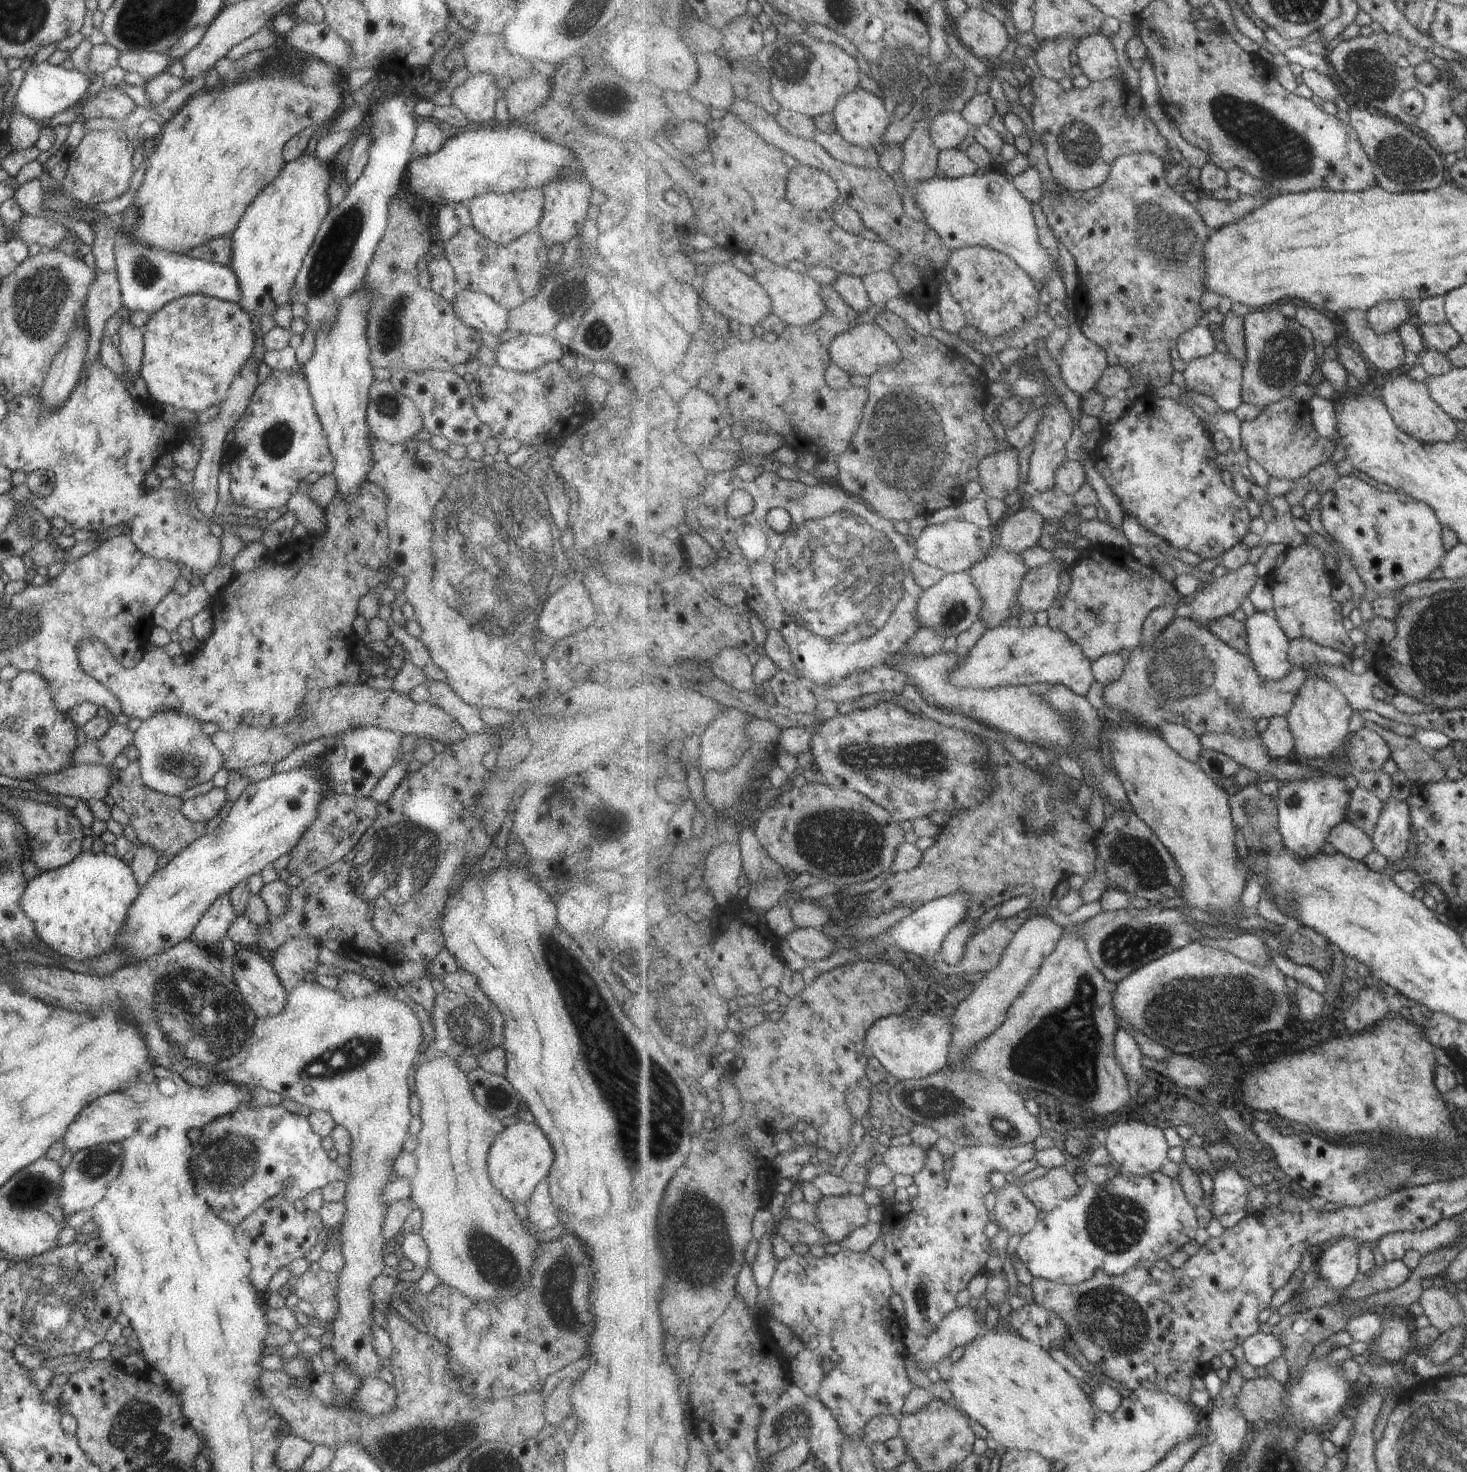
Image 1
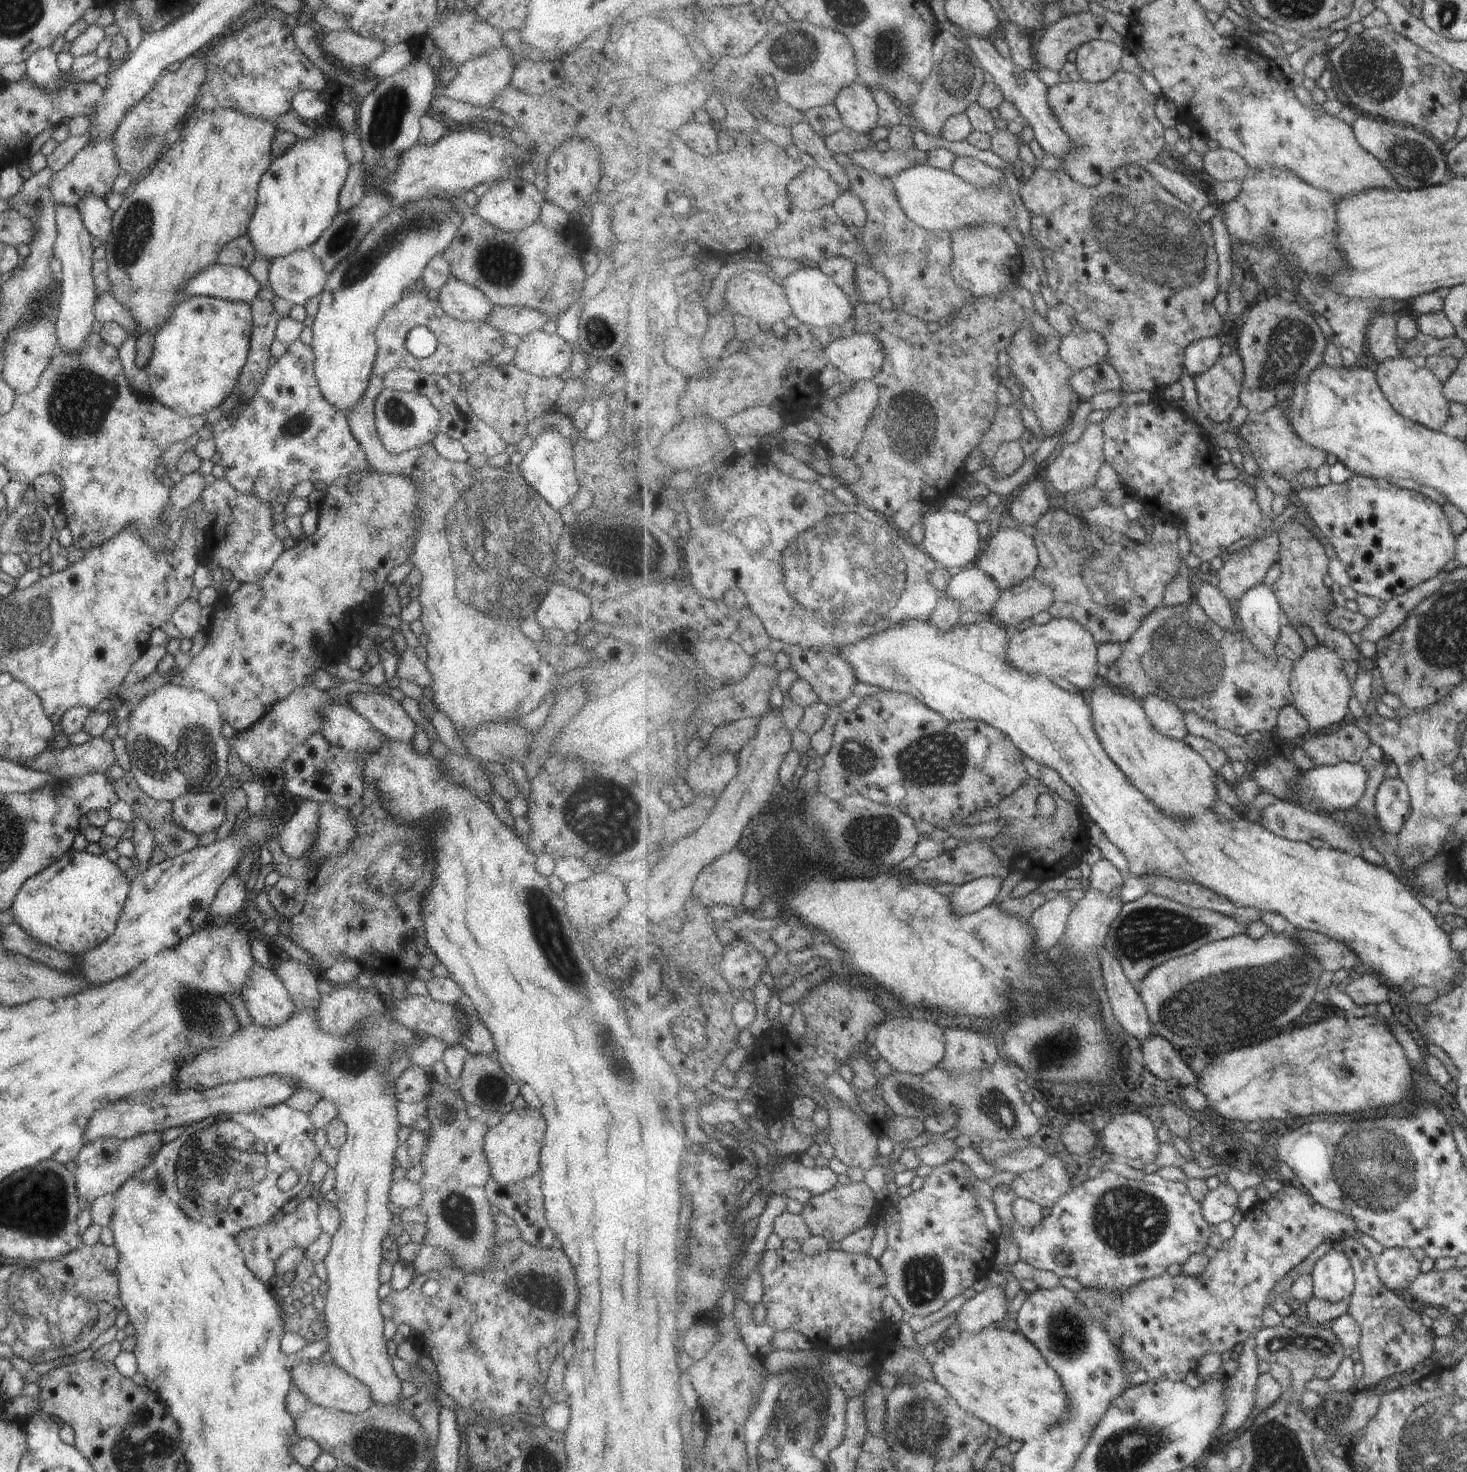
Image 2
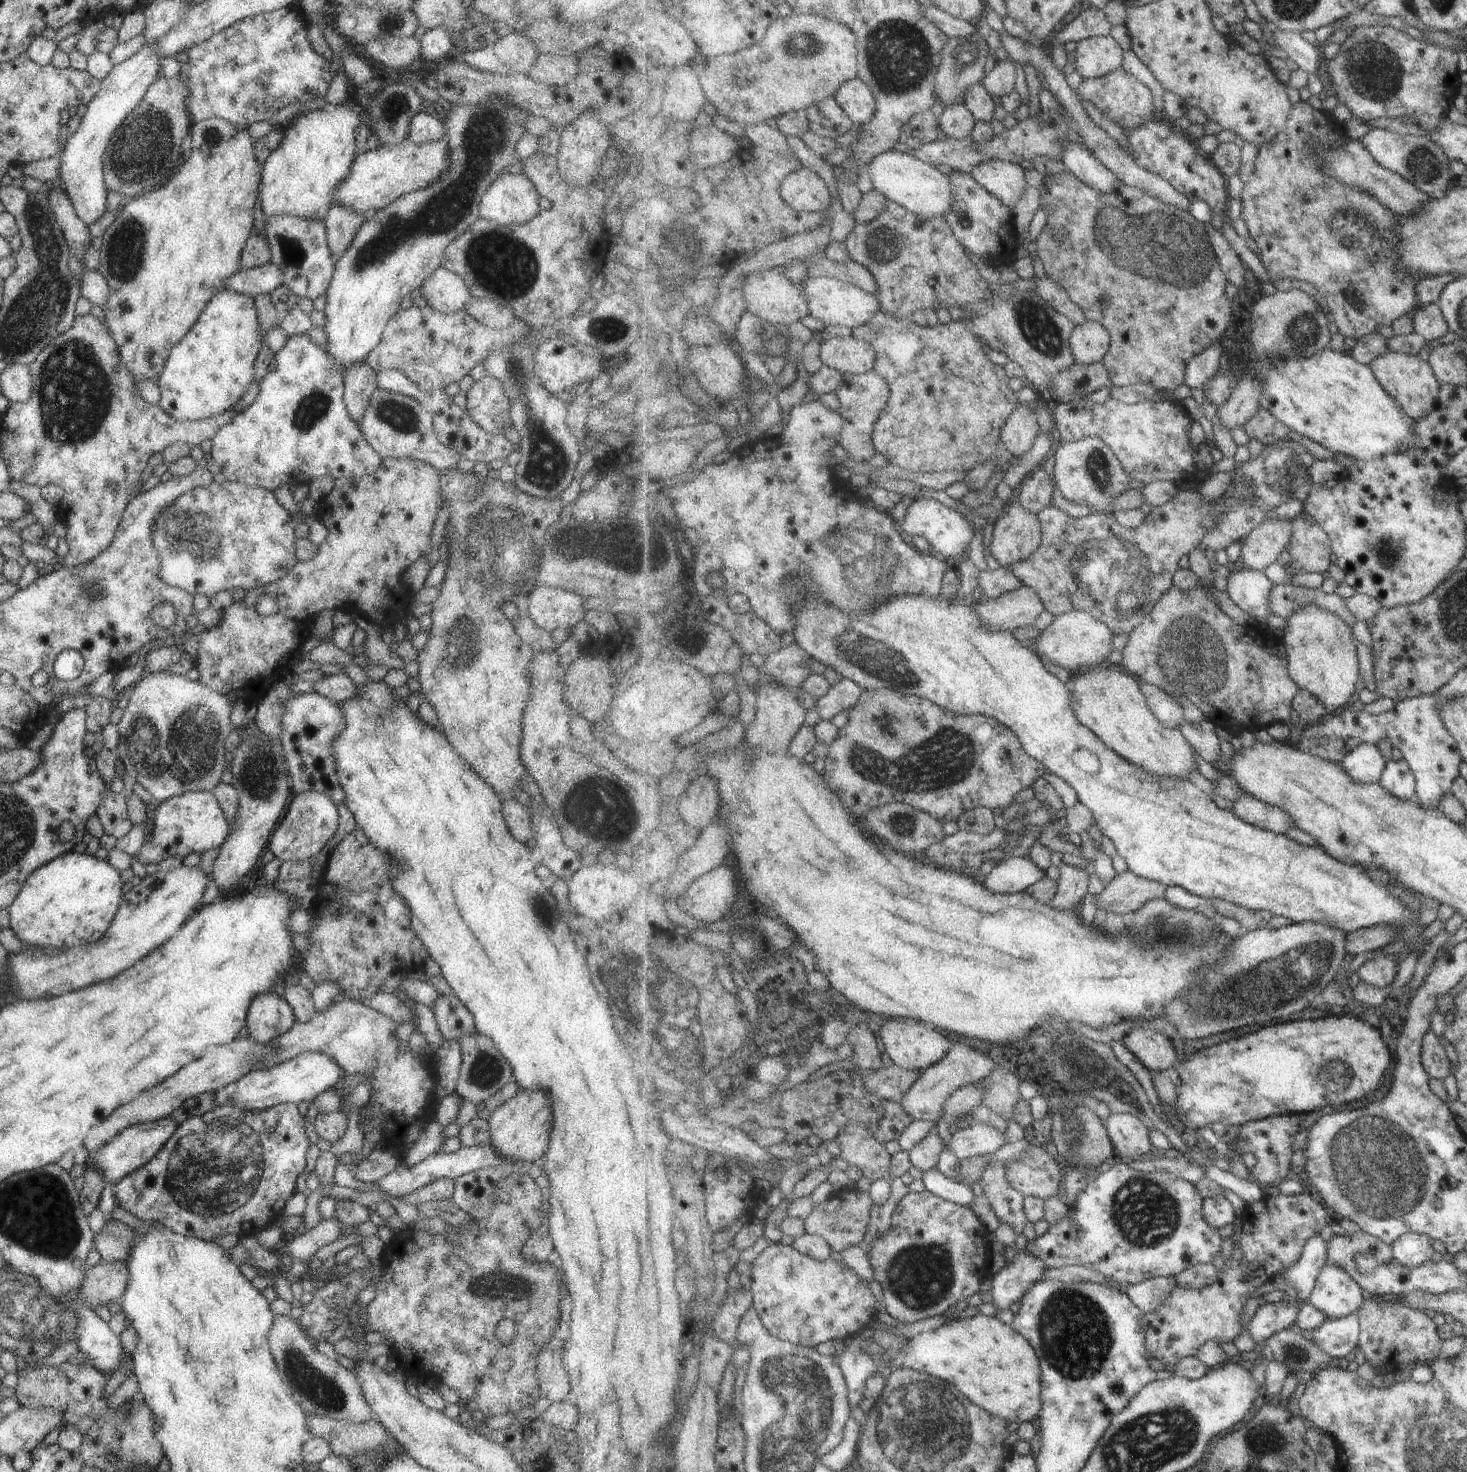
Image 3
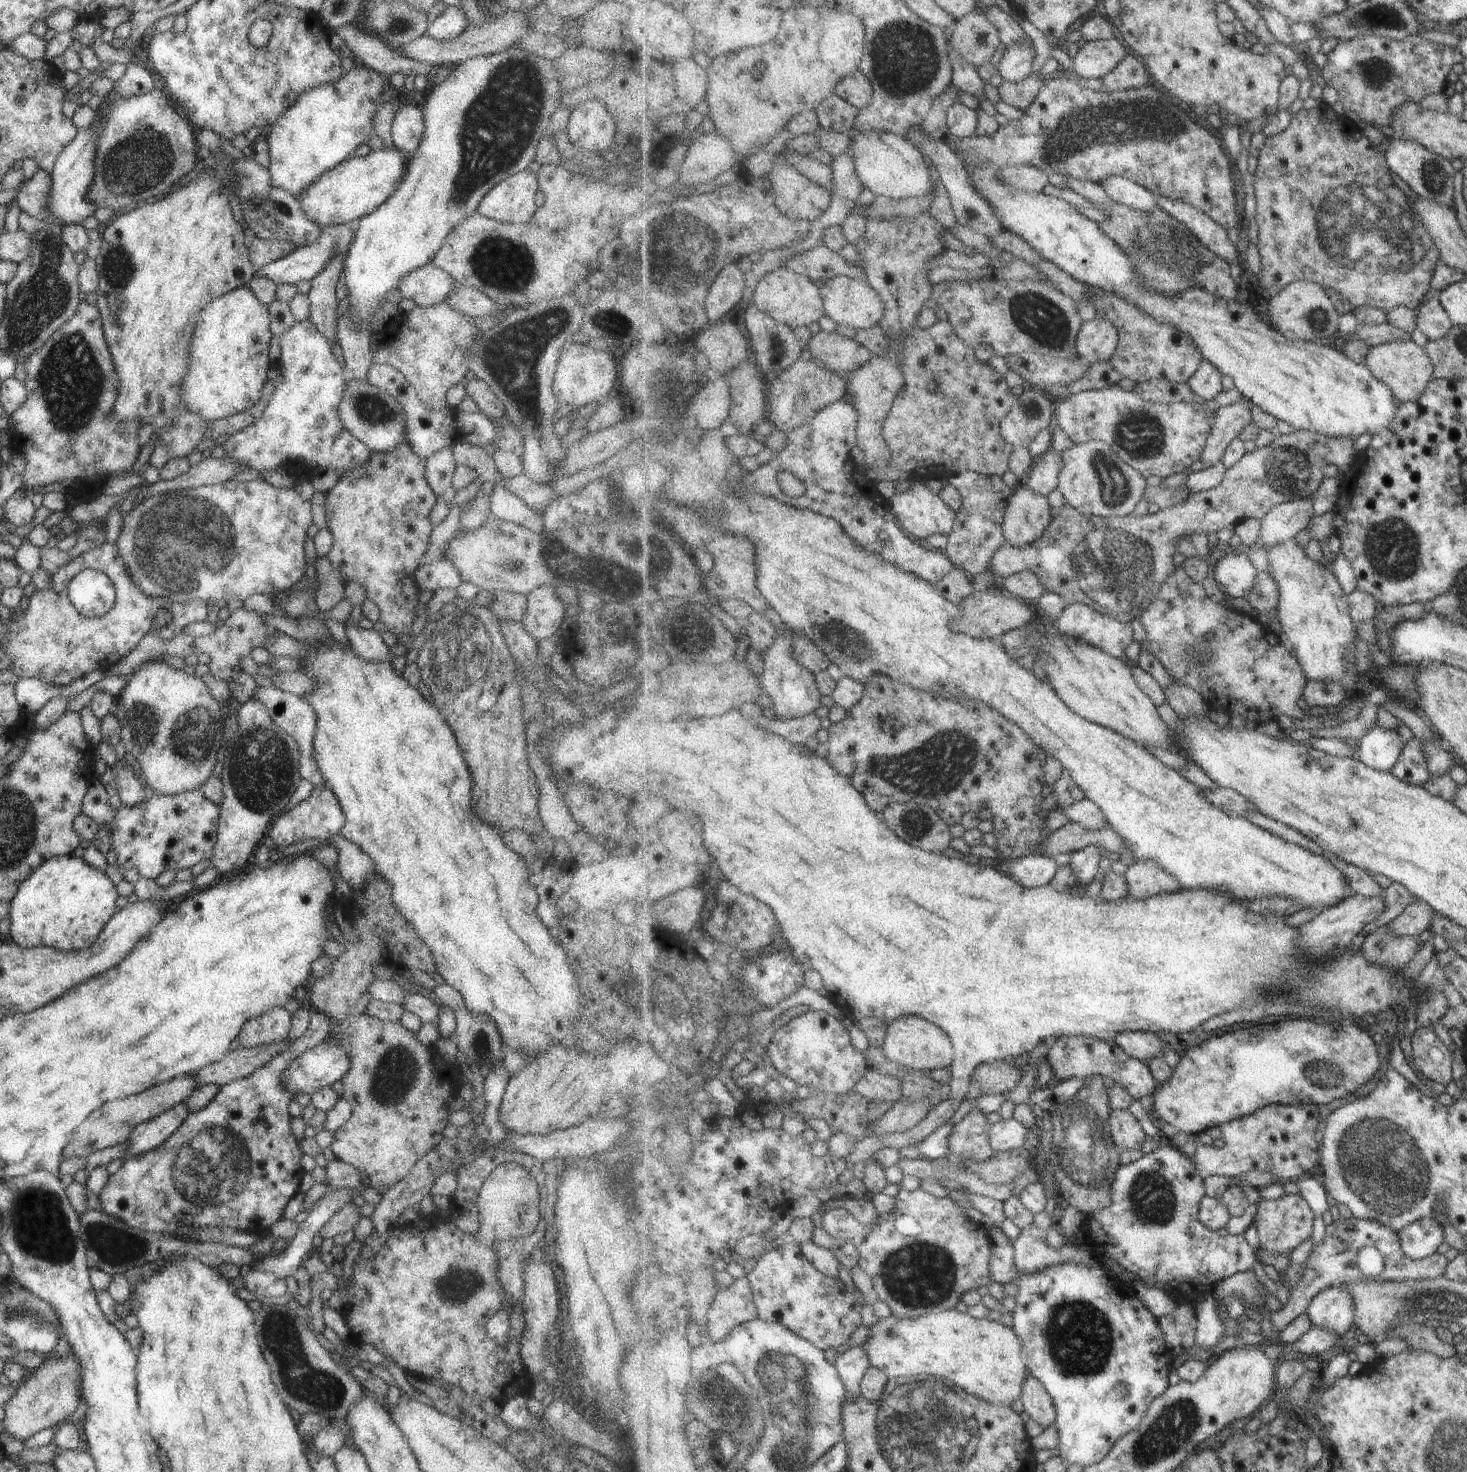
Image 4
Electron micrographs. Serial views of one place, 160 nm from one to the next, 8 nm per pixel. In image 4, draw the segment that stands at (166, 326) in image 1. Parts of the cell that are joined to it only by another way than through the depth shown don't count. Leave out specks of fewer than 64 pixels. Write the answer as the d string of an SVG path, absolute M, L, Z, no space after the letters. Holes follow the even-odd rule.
M239 287L225 293L223 296L212 300L212 302L210 302L199 313L198 320L196 320L196 327L194 328L194 332L192 332L192 336L190 336L190 346L188 346L188 370L186 370L186 376L184 376L184 380L180 382L180 388L178 388L180 400L184 402L186 410L188 410L191 415L198 414L198 416L200 416L200 418L204 418L204 420L216 421L232 416L232 414L237 414L246 408L250 408L252 404L256 404L256 402L262 397L262 388L267 382L267 372L269 369L268 362L270 362L268 350L270 341L273 338L272 334L270 334L270 328L268 328L268 326L270 326L270 314L268 307L264 306L264 304L256 298L253 291L249 287Z

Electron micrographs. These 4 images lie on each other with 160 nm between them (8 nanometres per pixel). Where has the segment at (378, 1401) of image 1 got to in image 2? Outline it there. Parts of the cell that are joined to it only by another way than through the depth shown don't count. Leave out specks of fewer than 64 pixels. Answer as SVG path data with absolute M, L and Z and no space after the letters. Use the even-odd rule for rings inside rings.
M300 1360L298 1364L294 1364L291 1376L291 1380L294 1380L294 1384L304 1392L304 1396L310 1402L314 1402L314 1404L318 1404L323 1408L361 1414L375 1404L374 1400L372 1400L372 1392L370 1392L370 1388L366 1384L362 1384L360 1380L349 1376L334 1364L324 1364L324 1362L318 1360Z

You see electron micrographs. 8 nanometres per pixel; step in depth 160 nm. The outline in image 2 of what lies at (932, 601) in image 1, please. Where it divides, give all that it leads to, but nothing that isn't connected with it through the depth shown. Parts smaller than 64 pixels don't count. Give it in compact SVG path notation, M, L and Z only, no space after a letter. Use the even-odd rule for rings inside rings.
M975 563L954 572L945 595L962 606L962 614L970 611L984 616L996 609L1003 592L1000 584Z

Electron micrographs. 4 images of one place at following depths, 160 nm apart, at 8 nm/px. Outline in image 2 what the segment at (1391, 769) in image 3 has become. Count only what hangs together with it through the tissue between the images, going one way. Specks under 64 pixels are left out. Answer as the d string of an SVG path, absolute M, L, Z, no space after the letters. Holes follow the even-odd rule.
M1401 776L1387 779L1382 784L1376 807L1382 831L1393 838L1400 836L1413 812L1410 788Z

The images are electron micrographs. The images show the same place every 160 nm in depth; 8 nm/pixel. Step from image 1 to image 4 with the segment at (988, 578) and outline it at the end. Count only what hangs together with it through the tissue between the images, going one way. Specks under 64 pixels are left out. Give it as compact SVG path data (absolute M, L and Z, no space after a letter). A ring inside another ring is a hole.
M1020 484L1016 488L1015 496L1009 501L1006 519L1004 520L1004 533L1007 542L1014 546L1026 547L1035 544L1045 537L1052 525L1052 506L1049 497L1036 494L1027 484Z

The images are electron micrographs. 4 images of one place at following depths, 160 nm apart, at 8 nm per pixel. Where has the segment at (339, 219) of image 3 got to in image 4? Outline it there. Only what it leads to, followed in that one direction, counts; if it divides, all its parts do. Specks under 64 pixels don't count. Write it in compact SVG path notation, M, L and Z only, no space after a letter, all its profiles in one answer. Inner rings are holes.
M345 255L336 256L326 266L318 276L314 276L312 288L307 294L309 300L308 319L316 326L316 329L326 338L329 343L336 339L339 300L336 298L336 286L342 275Z

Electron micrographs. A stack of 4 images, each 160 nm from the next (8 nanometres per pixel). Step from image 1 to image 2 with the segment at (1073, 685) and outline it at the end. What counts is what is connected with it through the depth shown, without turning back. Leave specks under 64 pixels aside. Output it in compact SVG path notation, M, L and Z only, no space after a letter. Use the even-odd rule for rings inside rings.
M1072 618L1053 619L1043 626L1032 625L1027 630L1011 631L1008 658L1014 666L1030 674L1042 674L1051 680L1062 677L1088 696L1097 687L1100 677L1100 646L1094 634Z

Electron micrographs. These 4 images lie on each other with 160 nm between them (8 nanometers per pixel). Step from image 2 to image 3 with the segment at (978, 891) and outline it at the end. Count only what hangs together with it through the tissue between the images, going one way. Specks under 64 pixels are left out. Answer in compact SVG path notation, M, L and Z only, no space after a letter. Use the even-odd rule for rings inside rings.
M1026 856L1002 860L983 883L996 894L1013 894L1027 892L1028 888L1045 879L1047 872Z

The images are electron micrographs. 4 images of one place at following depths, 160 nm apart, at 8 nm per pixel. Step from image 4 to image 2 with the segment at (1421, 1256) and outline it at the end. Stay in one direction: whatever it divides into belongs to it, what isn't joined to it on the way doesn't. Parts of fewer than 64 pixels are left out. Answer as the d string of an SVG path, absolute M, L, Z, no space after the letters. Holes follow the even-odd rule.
M1410 1248L1385 1249L1377 1262L1378 1274L1385 1290L1396 1294L1409 1289L1421 1276L1422 1262Z

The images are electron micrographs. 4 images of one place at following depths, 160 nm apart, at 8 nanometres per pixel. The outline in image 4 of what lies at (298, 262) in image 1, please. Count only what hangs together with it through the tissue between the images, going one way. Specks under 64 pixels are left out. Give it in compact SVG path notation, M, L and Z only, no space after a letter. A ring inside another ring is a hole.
M364 65L352 68L332 84L320 84L300 94L271 124L267 139L270 184L298 196L318 176L352 157L358 146L375 134L374 115L382 104L393 100L397 92L392 89L388 78Z

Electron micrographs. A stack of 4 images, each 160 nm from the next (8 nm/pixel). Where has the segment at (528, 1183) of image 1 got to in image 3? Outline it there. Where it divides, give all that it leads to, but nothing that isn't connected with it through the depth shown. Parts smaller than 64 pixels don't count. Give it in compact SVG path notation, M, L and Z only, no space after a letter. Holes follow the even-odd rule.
M519 1089L516 1096L506 1100L491 1114L489 1124L490 1146L512 1166L541 1162L552 1132L550 1100L542 1090Z

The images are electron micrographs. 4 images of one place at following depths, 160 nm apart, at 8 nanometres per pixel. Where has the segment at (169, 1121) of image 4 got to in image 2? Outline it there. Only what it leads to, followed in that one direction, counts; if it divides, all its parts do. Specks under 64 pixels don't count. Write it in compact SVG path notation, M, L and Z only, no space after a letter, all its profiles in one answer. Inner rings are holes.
M150 1132L126 1140L98 1138L94 1142L86 1143L75 1159L75 1192L90 1201L106 1194L113 1194L136 1170L142 1170L146 1166L146 1160L152 1154L161 1150L161 1137L161 1132Z

